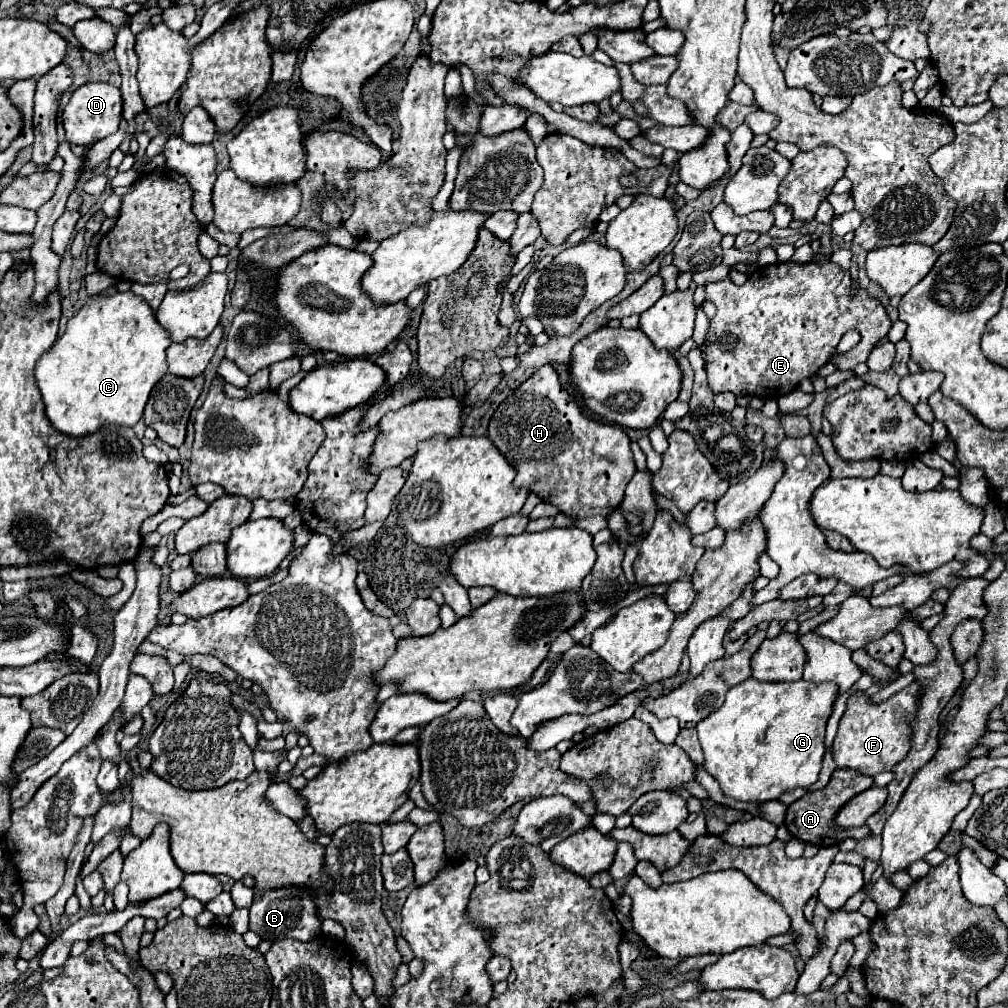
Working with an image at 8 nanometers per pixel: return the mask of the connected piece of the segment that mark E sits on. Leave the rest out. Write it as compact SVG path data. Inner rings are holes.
M786 261L786 263L776 263L776 265L766 265L766 267L758 267L754 273L750 273L748 281L744 285L734 285L730 279L724 279L724 281L718 281L718 283L711 283L705 287L706 299L712 301L716 305L716 315L710 319L710 327L708 327L708 333L706 333L706 341L704 341L704 347L702 347L702 359L704 359L704 367L706 367L706 375L708 375L708 387L714 391L714 393L724 393L724 391L732 391L736 397L740 395L750 395L750 397L764 397L764 399L778 399L782 395L786 395L788 391L796 389L798 383L802 379L808 379L808 377L814 377L818 373L818 369L830 361L830 357L834 355L836 351L836 345L838 341L842 339L842 335L850 329L856 329L860 335L862 335L862 341L848 353L840 355L838 357L838 369L848 369L852 371L858 363L864 363L868 353L874 349L874 345L886 337L888 329L892 327L892 321L888 319L882 303L878 299L872 299L868 297L866 291L858 291L858 295L854 299L850 299L850 275L844 273L836 263L828 261L828 263L794 263L794 261Z

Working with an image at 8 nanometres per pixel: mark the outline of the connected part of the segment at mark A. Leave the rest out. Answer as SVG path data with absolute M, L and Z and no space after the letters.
M836 769L830 783L820 789L820 791L814 791L814 793L806 793L802 799L794 801L790 807L788 807L788 813L786 813L786 821L784 825L790 829L790 833L804 841L804 843L812 843L812 845L820 845L820 847L828 847L830 845L830 837L834 837L834 841L842 841L846 838L853 838L861 840L870 837L870 829L863 825L861 827L853 827L849 829L843 829L834 825L834 815L836 811L848 801L852 799L854 795L858 795L860 791L868 789L872 785L872 777L864 777L856 771L846 771L846 769Z

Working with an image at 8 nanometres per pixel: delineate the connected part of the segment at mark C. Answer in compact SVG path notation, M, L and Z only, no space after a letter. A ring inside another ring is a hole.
M126 291L126 293L118 293L118 295L112 295L112 297L102 297L102 295L92 295L88 299L88 303L68 321L68 327L66 327L66 333L62 337L56 339L56 343L40 357L40 361L36 363L36 381L38 381L38 387L40 387L40 393L42 393L42 399L44 399L44 405L46 405L46 415L52 423L52 427L64 435L70 435L70 437L86 437L86 435L92 435L96 433L102 425L110 425L110 423L116 423L116 425L126 425L126 427L134 427L140 419L142 419L142 413L144 413L144 405L150 397L150 391L152 387L166 375L166 349L170 345L170 337L168 337L168 331L164 331L164 327L156 321L154 317L154 311L148 307L148 303L144 299L140 299L138 295L134 295L132 291Z

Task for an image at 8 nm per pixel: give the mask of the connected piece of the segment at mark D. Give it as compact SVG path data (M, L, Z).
M84 83L72 93L70 103L62 111L62 125L66 129L66 139L72 145L84 145L96 143L112 133L118 131L122 119L122 95L120 89L110 83Z

